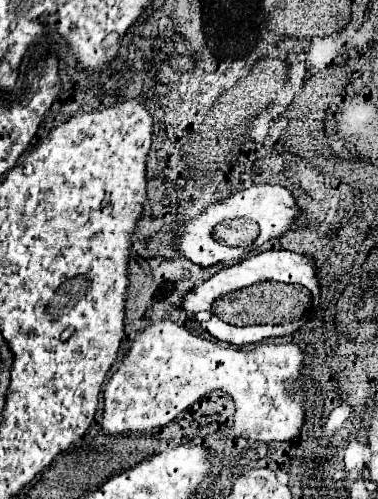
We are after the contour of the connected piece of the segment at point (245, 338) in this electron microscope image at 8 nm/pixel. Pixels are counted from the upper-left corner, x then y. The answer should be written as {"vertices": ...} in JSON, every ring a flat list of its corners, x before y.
{"vertices":[[211,318,201,322,201,326,217,340,221,342,229,342,235,346,245,346,247,344,258,343,263,339,271,336,292,335,295,331,293,324,277,324,277,326,231,326,227,322,221,322,219,318]]}

